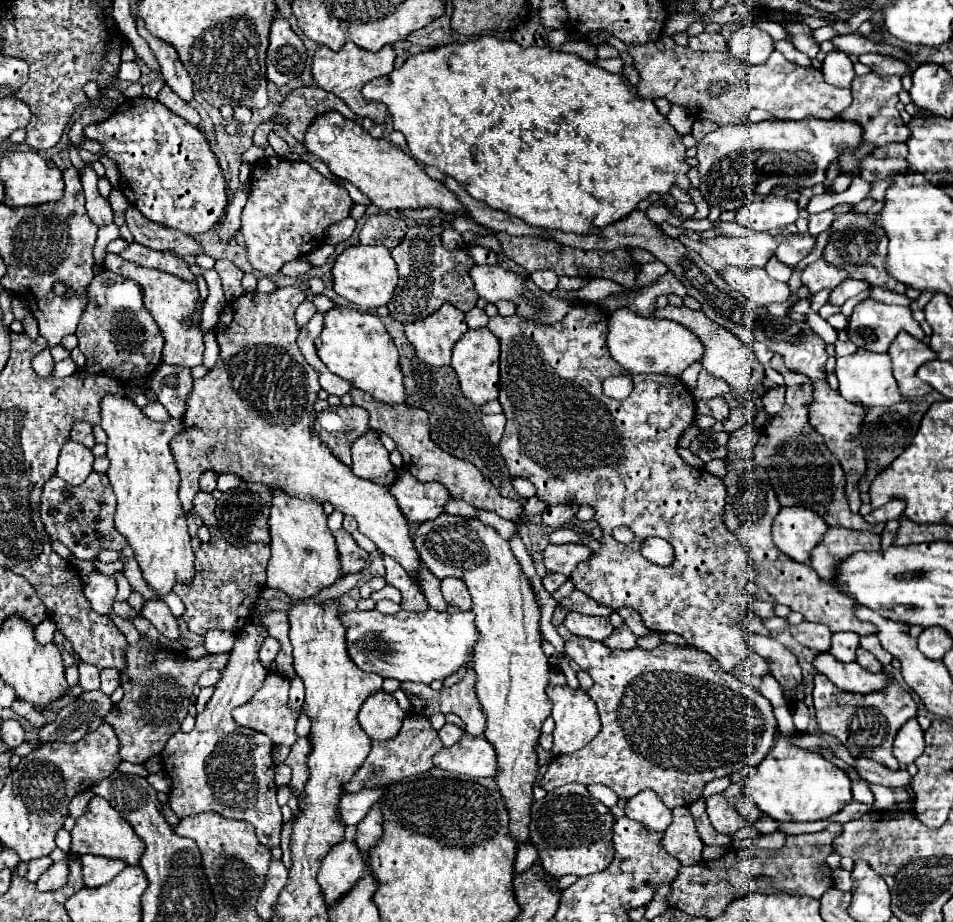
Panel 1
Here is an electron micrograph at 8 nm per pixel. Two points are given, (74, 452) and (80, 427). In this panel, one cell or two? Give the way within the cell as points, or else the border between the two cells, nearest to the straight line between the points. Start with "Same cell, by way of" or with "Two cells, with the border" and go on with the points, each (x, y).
Two cells, with the border (71, 438), (74, 441), (77, 441), (78, 443), (82, 443), (82, 445), (85, 445), (86, 447), (88, 447), (88, 449), (92, 450)

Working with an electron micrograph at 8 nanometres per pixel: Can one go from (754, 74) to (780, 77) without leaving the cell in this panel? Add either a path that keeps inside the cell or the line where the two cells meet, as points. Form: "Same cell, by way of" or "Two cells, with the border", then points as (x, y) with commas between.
Same cell, by way of (767, 81)

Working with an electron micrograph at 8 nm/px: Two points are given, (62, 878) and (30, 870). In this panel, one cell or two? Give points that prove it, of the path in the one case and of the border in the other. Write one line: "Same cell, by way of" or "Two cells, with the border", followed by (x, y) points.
Two cells, with the border (35, 882), (38, 881), (38, 879), (55, 862)

